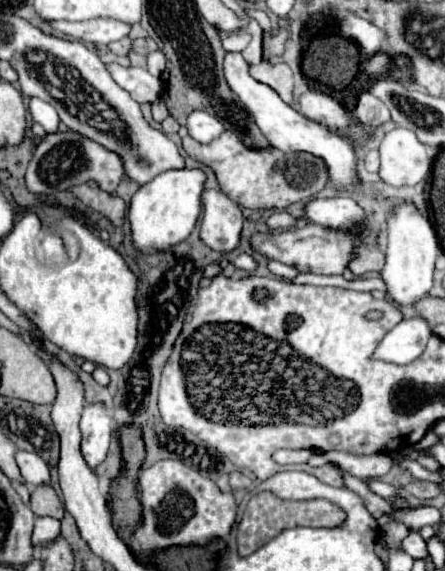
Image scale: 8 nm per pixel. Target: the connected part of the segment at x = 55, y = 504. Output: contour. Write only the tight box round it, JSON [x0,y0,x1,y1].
[31,485,65,519]

